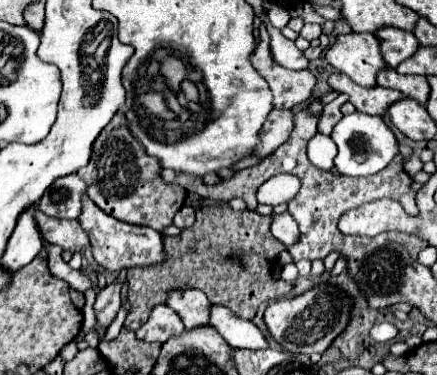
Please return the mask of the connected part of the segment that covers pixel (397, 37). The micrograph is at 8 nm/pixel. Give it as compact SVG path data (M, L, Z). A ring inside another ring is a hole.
M384 27L382 31L376 31L376 37L382 47L382 57L390 67L396 67L404 57L408 59L420 45L412 31L400 31L398 27Z

